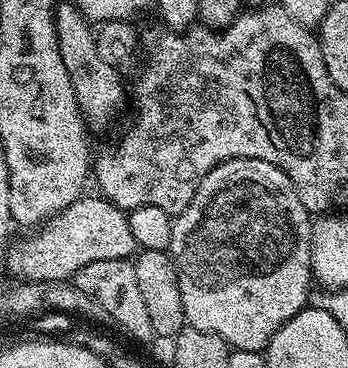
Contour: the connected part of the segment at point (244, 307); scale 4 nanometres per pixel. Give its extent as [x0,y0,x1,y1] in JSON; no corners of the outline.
[168,159,313,352]

